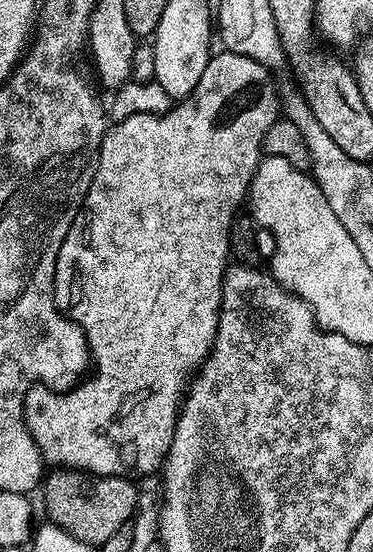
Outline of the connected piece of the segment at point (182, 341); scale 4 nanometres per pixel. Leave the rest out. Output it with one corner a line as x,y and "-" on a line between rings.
221,52
211,56
197,89
189,97
179,100
166,113
135,113
130,118
111,124
102,138
94,182
82,200
82,210
78,212
73,227
60,247
54,276
54,301
59,309
68,311
71,321
78,323
86,334
87,342
95,343
103,351
116,351
118,366
115,369
93,366
92,373
102,373
102,377
94,376
94,385
90,385
90,417
54,417
54,421
50,421
50,433
58,437
58,445
62,445
62,453
66,453
66,457
54,457
54,467
81,469
96,477
130,477
134,473
150,473
154,468
155,472
165,462
178,422
178,410
184,400
182,372
193,374
210,356
218,330
218,316
222,312
222,278
232,257
230,228
247,200
254,172
263,164
262,144
266,132
280,117
280,105
274,102
274,89
270,86
271,70
256,59
239,53

